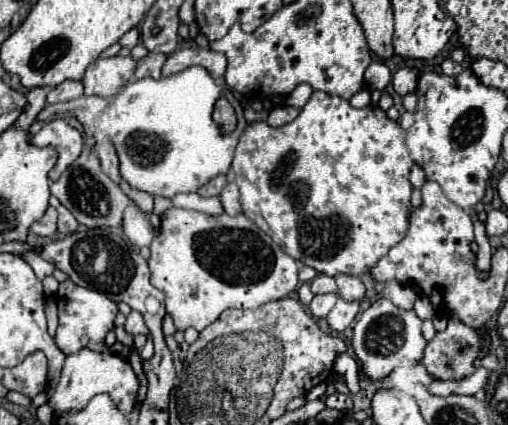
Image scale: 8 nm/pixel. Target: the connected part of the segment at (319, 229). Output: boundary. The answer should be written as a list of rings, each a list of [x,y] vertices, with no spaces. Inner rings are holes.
[[[313,92],[309,102],[301,108],[301,114],[281,126],[281,128],[271,128],[265,122],[257,122],[247,126],[247,130],[243,132],[237,148],[235,148],[235,156],[233,156],[233,170],[239,178],[245,180],[245,192],[241,194],[241,204],[243,204],[243,214],[255,222],[263,232],[267,232],[275,244],[279,244],[291,258],[305,262],[307,266],[315,268],[321,274],[327,276],[335,276],[337,272],[343,274],[351,274],[351,276],[359,276],[363,272],[367,272],[371,268],[371,264],[375,264],[381,256],[385,256],[389,252],[391,246],[395,246],[397,242],[403,240],[403,236],[407,234],[409,228],[409,216],[411,216],[411,182],[409,182],[409,170],[413,166],[413,160],[407,152],[405,146],[405,138],[403,138],[403,130],[401,126],[387,118],[387,114],[379,108],[379,106],[365,106],[365,108],[353,108],[347,100],[335,96],[335,94],[327,94],[327,92]]]

